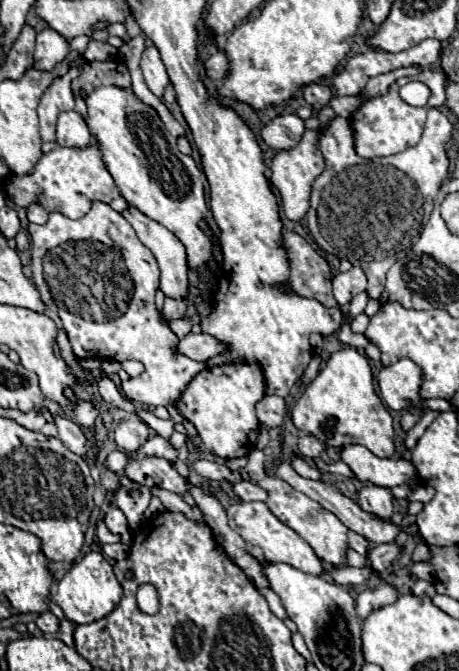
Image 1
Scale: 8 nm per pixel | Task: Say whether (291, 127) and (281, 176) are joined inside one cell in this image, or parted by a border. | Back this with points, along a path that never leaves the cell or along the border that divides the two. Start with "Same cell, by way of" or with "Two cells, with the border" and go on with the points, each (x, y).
Two cells, with the border (274, 152), (294, 148), (294, 146), (296, 146), (296, 144), (300, 142), (301, 137), (304, 136), (304, 132), (307, 129)

